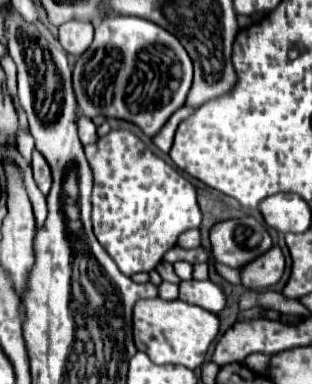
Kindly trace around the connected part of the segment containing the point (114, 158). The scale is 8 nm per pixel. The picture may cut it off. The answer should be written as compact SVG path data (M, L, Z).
M126 129L110 131L108 135L100 137L94 145L86 145L86 159L90 163L94 175L94 189L92 189L92 225L94 235L108 251L108 255L116 261L124 275L134 275L138 271L152 271L162 261L164 253L170 251L178 237L188 231L196 229L202 223L202 213L196 201L196 191L188 179L184 179L174 167L166 161L156 157L134 133Z

